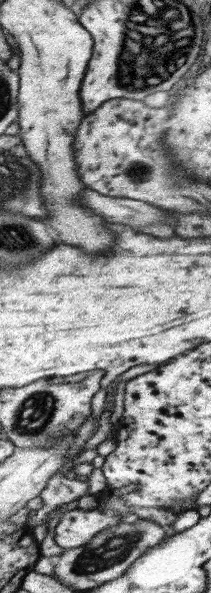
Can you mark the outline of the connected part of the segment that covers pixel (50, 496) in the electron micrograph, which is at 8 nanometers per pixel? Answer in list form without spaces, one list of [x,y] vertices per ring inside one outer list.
[[[68,465],[62,470],[58,470],[52,478],[50,478],[50,482],[48,482],[48,486],[42,491],[41,498],[44,502],[44,505],[36,511],[36,514],[30,517],[29,522],[31,526],[36,527],[38,524],[44,524],[46,520],[48,520],[48,514],[50,512],[54,512],[56,508],[60,508],[62,504],[68,504],[68,502],[77,502],[80,498],[88,495],[88,482],[80,481],[78,479],[70,479],[66,478],[63,474],[63,471],[68,467]]]

